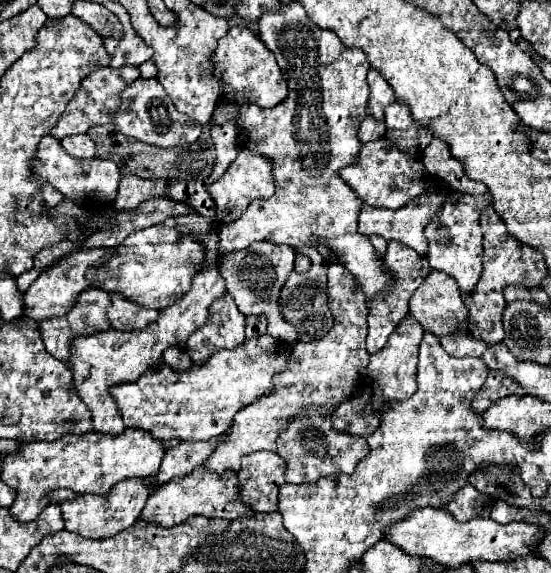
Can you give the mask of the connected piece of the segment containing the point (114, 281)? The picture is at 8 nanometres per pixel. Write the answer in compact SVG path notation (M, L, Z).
M163 221L149 229L129 235L113 255L107 257L107 265L99 271L91 269L87 279L105 291L119 291L127 299L151 307L163 309L171 307L175 299L181 299L191 289L191 279L195 277L195 265L203 263L203 247L195 239L183 239L175 231L175 221Z

